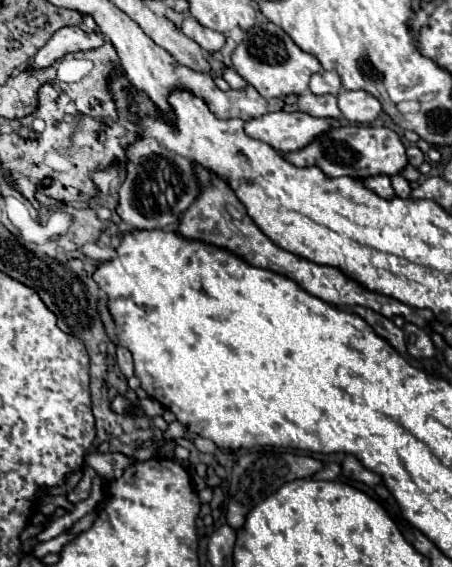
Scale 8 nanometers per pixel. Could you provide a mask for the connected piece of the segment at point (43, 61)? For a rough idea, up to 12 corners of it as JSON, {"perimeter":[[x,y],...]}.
{"perimeter":[[58,29],[30,67],[48,67],[74,51],[102,47],[98,31]]}

